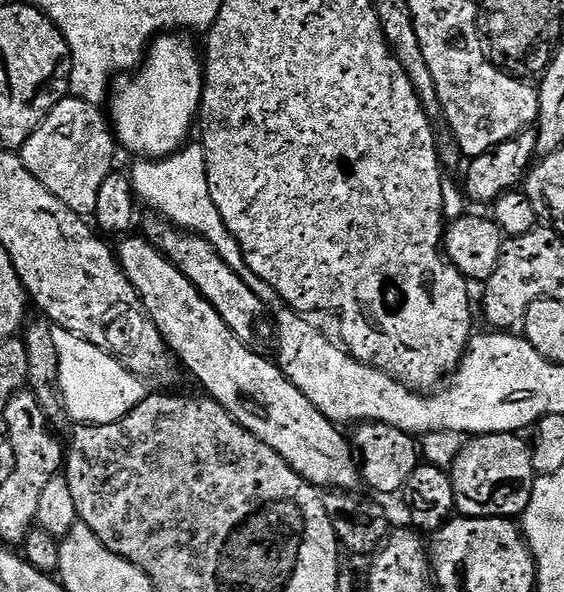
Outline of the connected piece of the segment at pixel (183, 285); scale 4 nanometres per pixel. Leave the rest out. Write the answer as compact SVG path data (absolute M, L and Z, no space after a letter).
M127 235L117 242L116 256L118 266L132 283L138 293L147 315L156 323L160 335L166 340L166 348L175 358L182 360L182 365L203 385L210 400L216 402L228 416L240 427L244 427L256 439L260 439L272 451L276 451L288 462L297 473L315 487L323 487L330 491L350 491L360 481L360 466L356 454L341 428L329 421L324 414L305 397L273 360L265 361L258 353L253 353L251 346L241 341L236 334L220 319L216 307L208 303L200 295L200 291L170 262L169 257L159 252L145 236Z

